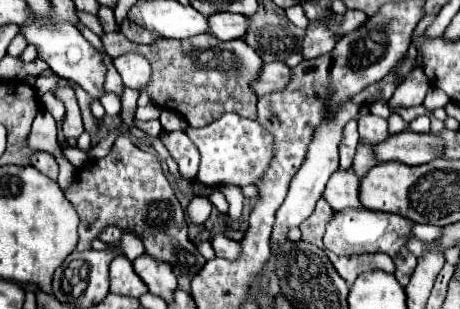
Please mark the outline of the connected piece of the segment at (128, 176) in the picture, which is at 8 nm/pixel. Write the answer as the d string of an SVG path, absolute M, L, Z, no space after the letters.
M119 136L105 158L91 158L85 166L81 166L75 180L65 190L65 198L73 204L81 218L79 252L89 250L91 240L99 238L103 228L117 226L123 232L137 234L151 258L163 260L183 274L193 276L205 264L205 258L187 238L183 208L161 170L157 154L139 150L129 136Z

